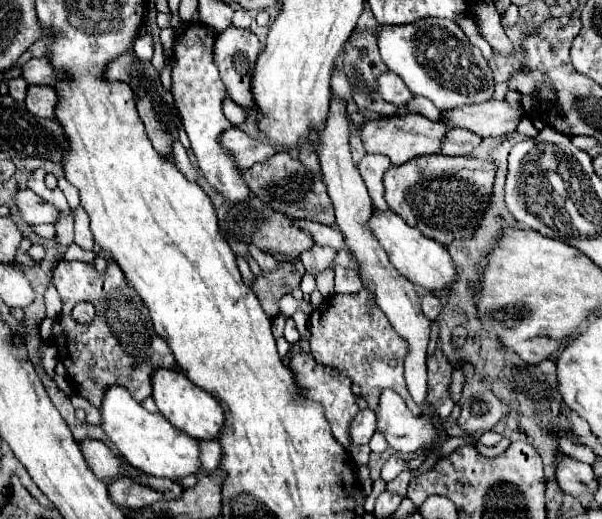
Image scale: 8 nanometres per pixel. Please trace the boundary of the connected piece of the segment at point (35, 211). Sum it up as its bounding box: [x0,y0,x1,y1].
[16,190,60,226]

